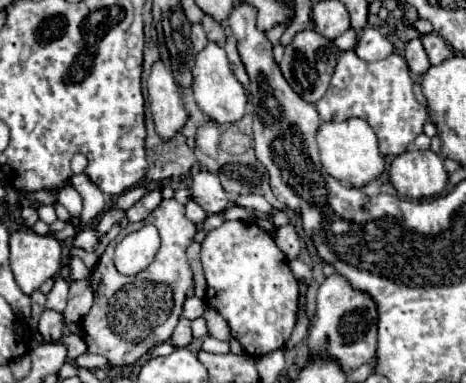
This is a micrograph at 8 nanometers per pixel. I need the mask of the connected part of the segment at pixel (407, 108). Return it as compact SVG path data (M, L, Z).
M353 50L341 52L339 58L337 58L337 66L335 66L329 90L315 106L317 106L317 112L319 112L321 120L325 120L325 122L329 122L329 120L347 120L351 116L359 116L359 118L367 120L369 126L377 134L379 152L383 156L403 154L409 148L409 144L415 140L415 136L419 136L423 132L425 122L429 122L427 108L415 100L413 80L409 76L407 62L399 54L391 54L387 60L379 60L379 62L363 62L361 58L357 58L357 54Z

